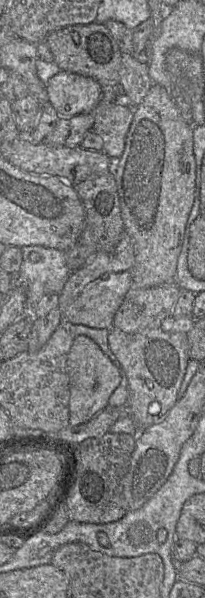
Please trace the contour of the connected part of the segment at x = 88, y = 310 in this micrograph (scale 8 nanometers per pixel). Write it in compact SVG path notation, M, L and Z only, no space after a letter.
M131 271L104 275L89 284L63 313L63 323L90 328L113 328L114 316L132 286Z

